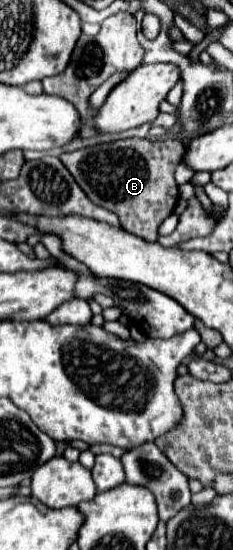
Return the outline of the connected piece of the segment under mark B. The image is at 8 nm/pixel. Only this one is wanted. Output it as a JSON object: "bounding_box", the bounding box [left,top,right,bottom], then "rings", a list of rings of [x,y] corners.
{"bounding_box":[59,139,183,241],"rings":[[[121,139],[95,147],[85,147],[73,153],[63,153],[59,159],[69,169],[85,195],[109,211],[113,211],[121,227],[145,241],[157,241],[159,225],[171,215],[179,199],[179,187],[173,171],[183,155],[179,139]]]}

